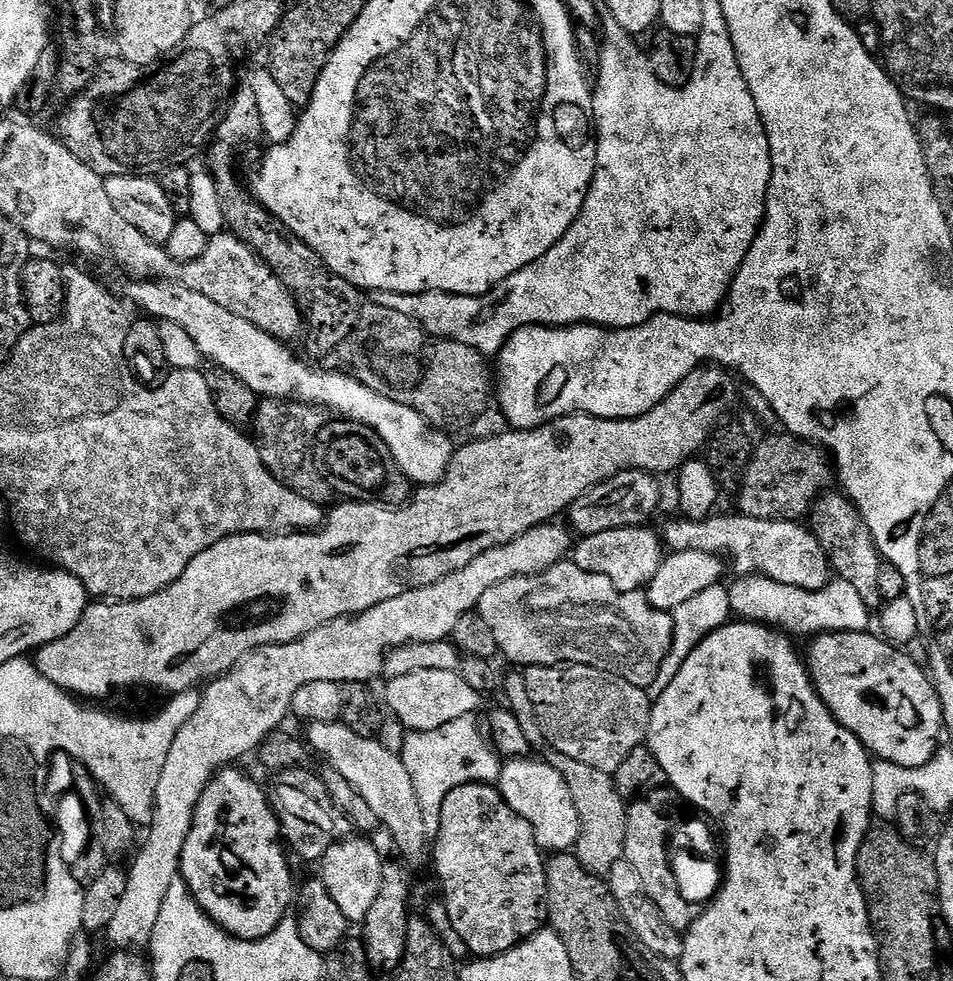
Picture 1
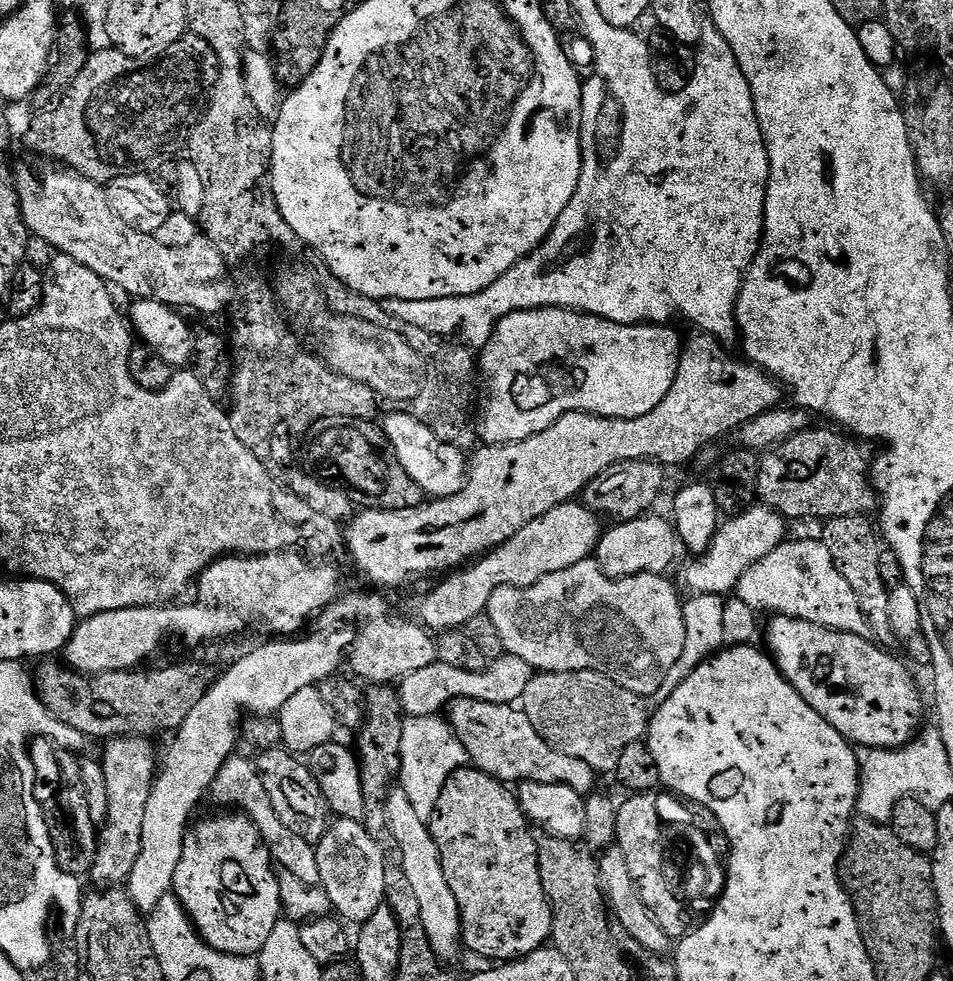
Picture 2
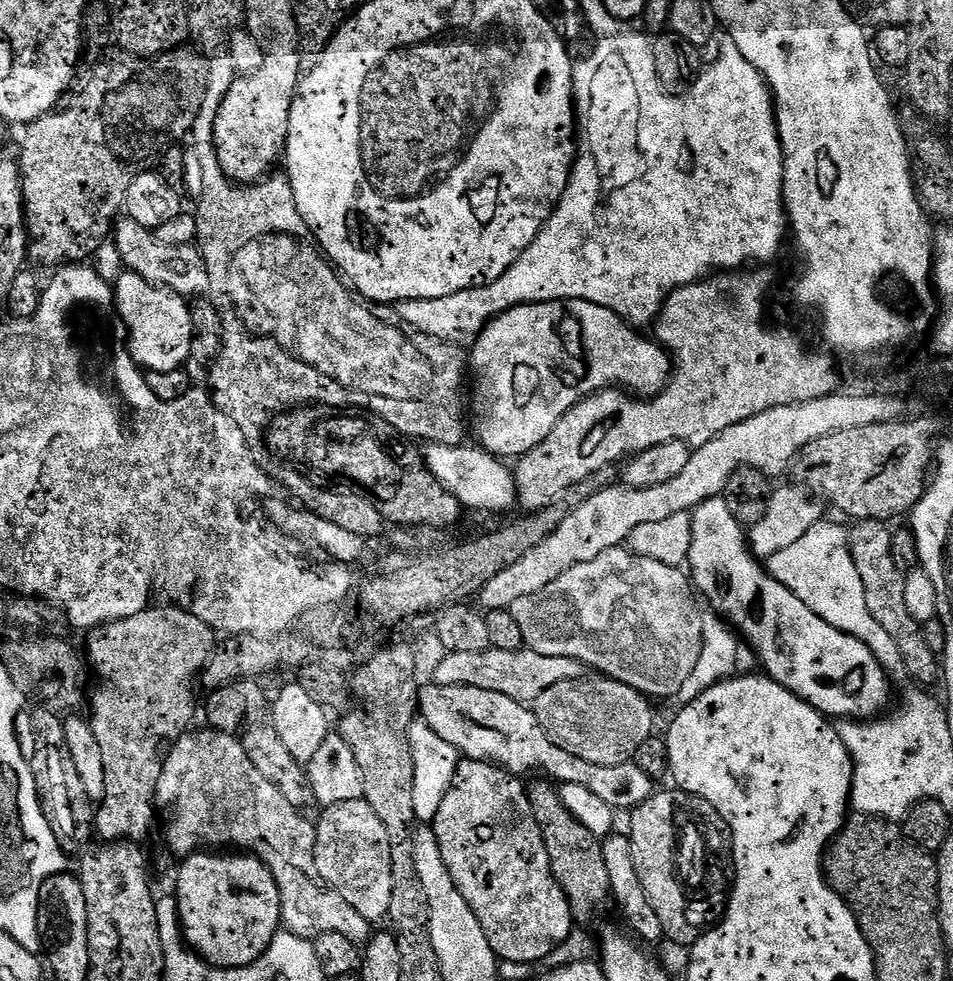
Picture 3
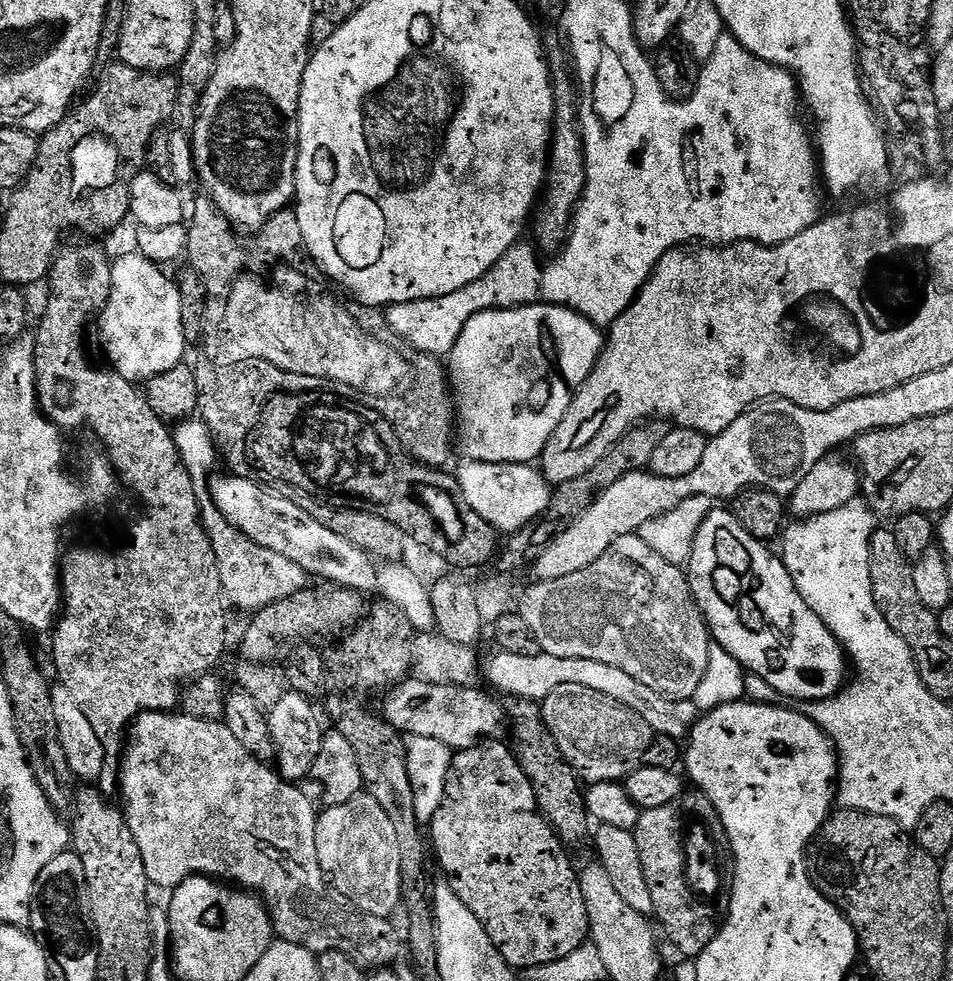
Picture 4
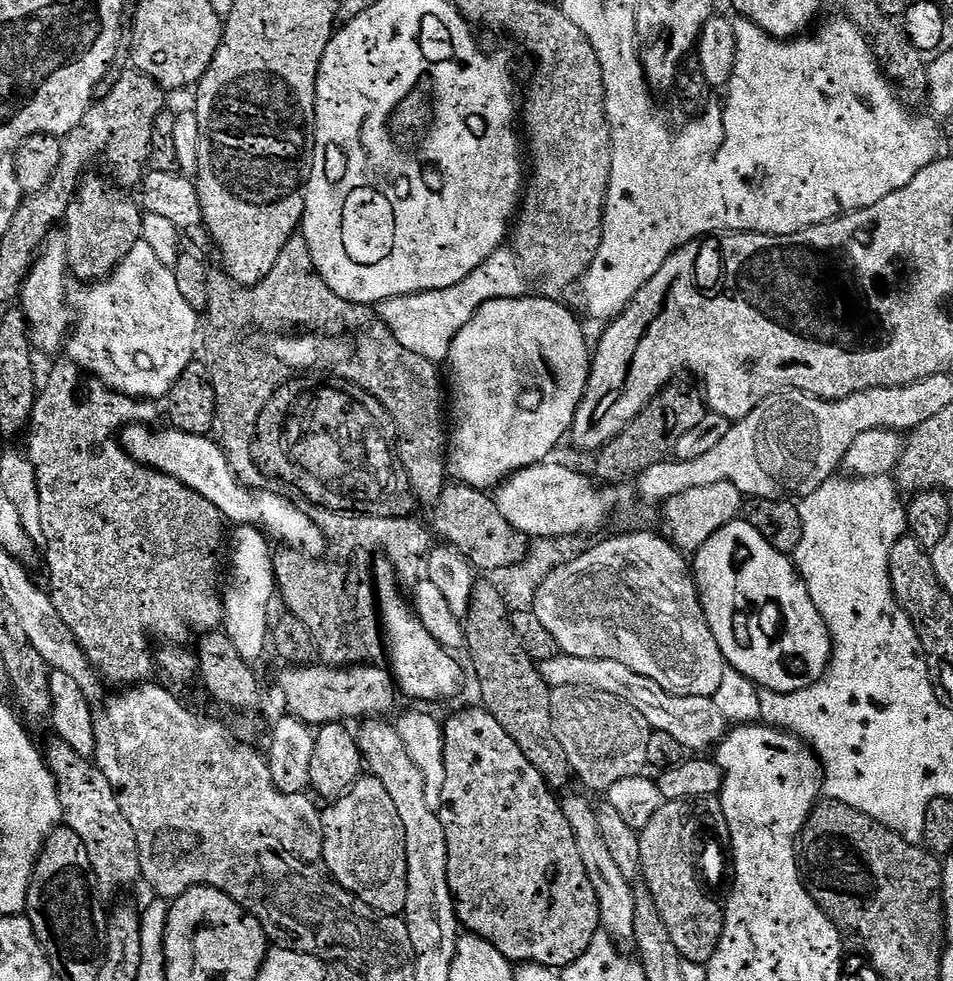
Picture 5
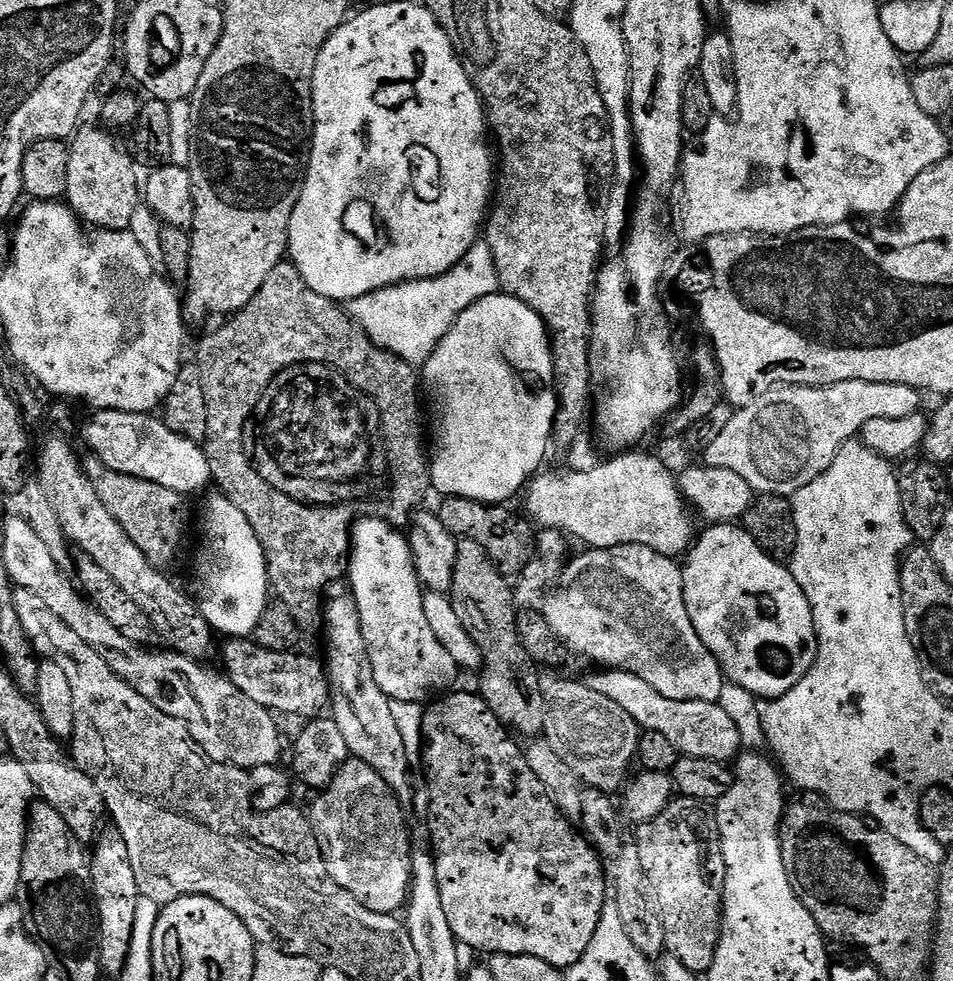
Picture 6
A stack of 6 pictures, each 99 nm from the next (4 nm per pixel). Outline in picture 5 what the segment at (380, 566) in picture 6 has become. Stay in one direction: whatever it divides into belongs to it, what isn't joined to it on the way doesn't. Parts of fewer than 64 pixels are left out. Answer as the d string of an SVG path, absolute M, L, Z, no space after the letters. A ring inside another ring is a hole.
M392 592L380 600L380 620L384 623L384 644L388 647L388 664L390 675L398 685L399 691L404 692L412 700L452 700L460 692L460 668L451 660L449 653L440 647L430 633L424 629L415 611L408 612L402 597Z

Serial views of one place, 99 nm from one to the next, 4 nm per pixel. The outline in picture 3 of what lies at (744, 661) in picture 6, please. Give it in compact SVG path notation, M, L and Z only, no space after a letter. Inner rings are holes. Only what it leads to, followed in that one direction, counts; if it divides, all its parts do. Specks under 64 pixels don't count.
M723 498L704 500L692 512L692 541L690 542L690 554L688 555L687 567L690 569L690 579L695 591L699 593L703 599L704 596L708 599L710 606L708 608L711 609L713 613L716 613L716 615L726 620L744 640L745 638L748 639L749 646L756 651L757 658L764 663L763 671L771 680L778 682L782 686L786 686L786 690L790 690L798 698L802 698L806 701L810 707L823 712L824 715L829 718L837 718L836 716L840 716L839 718L847 718L850 720L871 720L889 711L888 703L892 700L892 688L888 685L890 676L889 673L885 672L883 666L880 665L878 658L870 650L870 646L866 646L858 638L854 638L850 634L846 634L842 630L830 626L830 622L818 618L818 614L814 614L814 610L810 610L810 606L806 606L806 602L802 602L802 598L798 598L790 590L786 590L786 586L782 586L782 582L778 582L769 574L767 567L753 555L749 547L749 537L746 535L745 529L734 518L734 514L730 514L730 506L726 506L726 502Z

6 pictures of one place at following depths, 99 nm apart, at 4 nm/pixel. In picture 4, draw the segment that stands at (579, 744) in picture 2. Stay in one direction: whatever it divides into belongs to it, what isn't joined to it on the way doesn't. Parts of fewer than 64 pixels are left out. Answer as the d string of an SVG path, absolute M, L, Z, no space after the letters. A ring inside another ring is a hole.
M558 686L554 694L550 694L542 702L544 721L566 762L589 785L598 783L623 782L630 773L644 764L646 750L650 750L650 742L654 735L652 727L642 718L642 714L634 714L622 702L614 698L606 698L606 694L598 694L598 690L589 690L586 686Z

